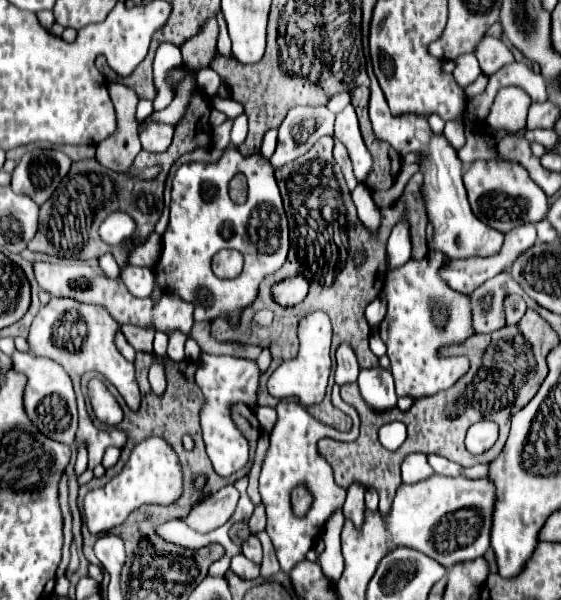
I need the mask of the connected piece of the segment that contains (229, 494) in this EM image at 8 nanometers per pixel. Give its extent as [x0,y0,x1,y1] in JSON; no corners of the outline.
[184,486,238,532]

